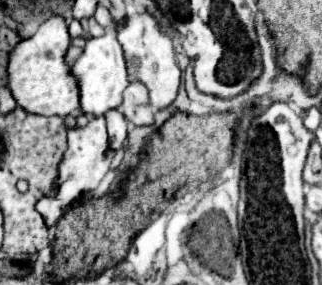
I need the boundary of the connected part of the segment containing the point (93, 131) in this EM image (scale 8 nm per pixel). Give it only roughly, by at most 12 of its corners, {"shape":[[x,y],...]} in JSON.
{"shape":[[105,118],[69,130],[57,196],[37,210],[47,226],[109,172]]}

